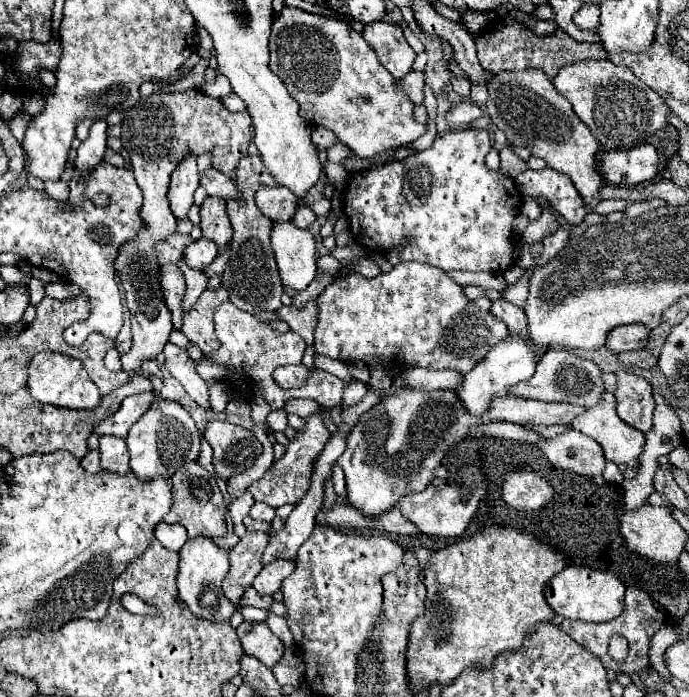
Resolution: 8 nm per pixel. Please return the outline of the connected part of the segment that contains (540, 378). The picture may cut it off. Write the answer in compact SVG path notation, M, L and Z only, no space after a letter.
M548 349L542 359L538 361L536 373L532 379L526 379L514 387L510 387L510 395L522 397L522 399L538 399L544 403L574 403L582 407L592 407L600 401L600 395L604 391L600 369L594 361L576 357L574 353L568 353L564 349Z

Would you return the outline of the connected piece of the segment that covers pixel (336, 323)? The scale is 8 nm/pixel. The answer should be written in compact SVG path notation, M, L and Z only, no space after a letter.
M402 261L390 273L380 273L368 279L360 273L338 275L316 299L318 303L318 327L314 331L314 349L330 359L350 361L360 359L370 367L386 367L396 361L412 361L424 369L456 369L460 373L470 371L496 343L508 335L508 327L492 313L480 311L462 293L462 287L454 283L444 271L426 263Z

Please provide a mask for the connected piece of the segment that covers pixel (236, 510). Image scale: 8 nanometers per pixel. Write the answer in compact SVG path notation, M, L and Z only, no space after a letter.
M246 492L238 499L231 500L230 516L234 525L234 533L240 538L242 538L247 531L243 524L243 519L248 515L253 504L254 499L249 492Z

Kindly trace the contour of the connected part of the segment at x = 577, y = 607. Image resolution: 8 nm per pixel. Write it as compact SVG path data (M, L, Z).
M570 565L546 583L546 601L556 613L560 613L568 619L602 623L602 621L616 619L622 613L624 591L626 591L626 587L620 583L620 579L616 575L610 575L610 571Z

